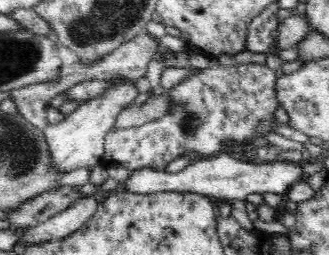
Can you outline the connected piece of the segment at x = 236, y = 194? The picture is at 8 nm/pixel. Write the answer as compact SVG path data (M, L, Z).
M222 152L214 157L196 159L192 164L176 173L170 173L161 169L154 170L150 167L133 170L122 186L120 186L120 190L143 195L164 191L194 192L208 195L217 201L246 201L246 196L254 194L254 192L258 192L258 194L266 194L266 192L284 194L287 185L300 180L303 180L303 173L299 165L286 165L282 161L256 165L234 160L234 158Z

